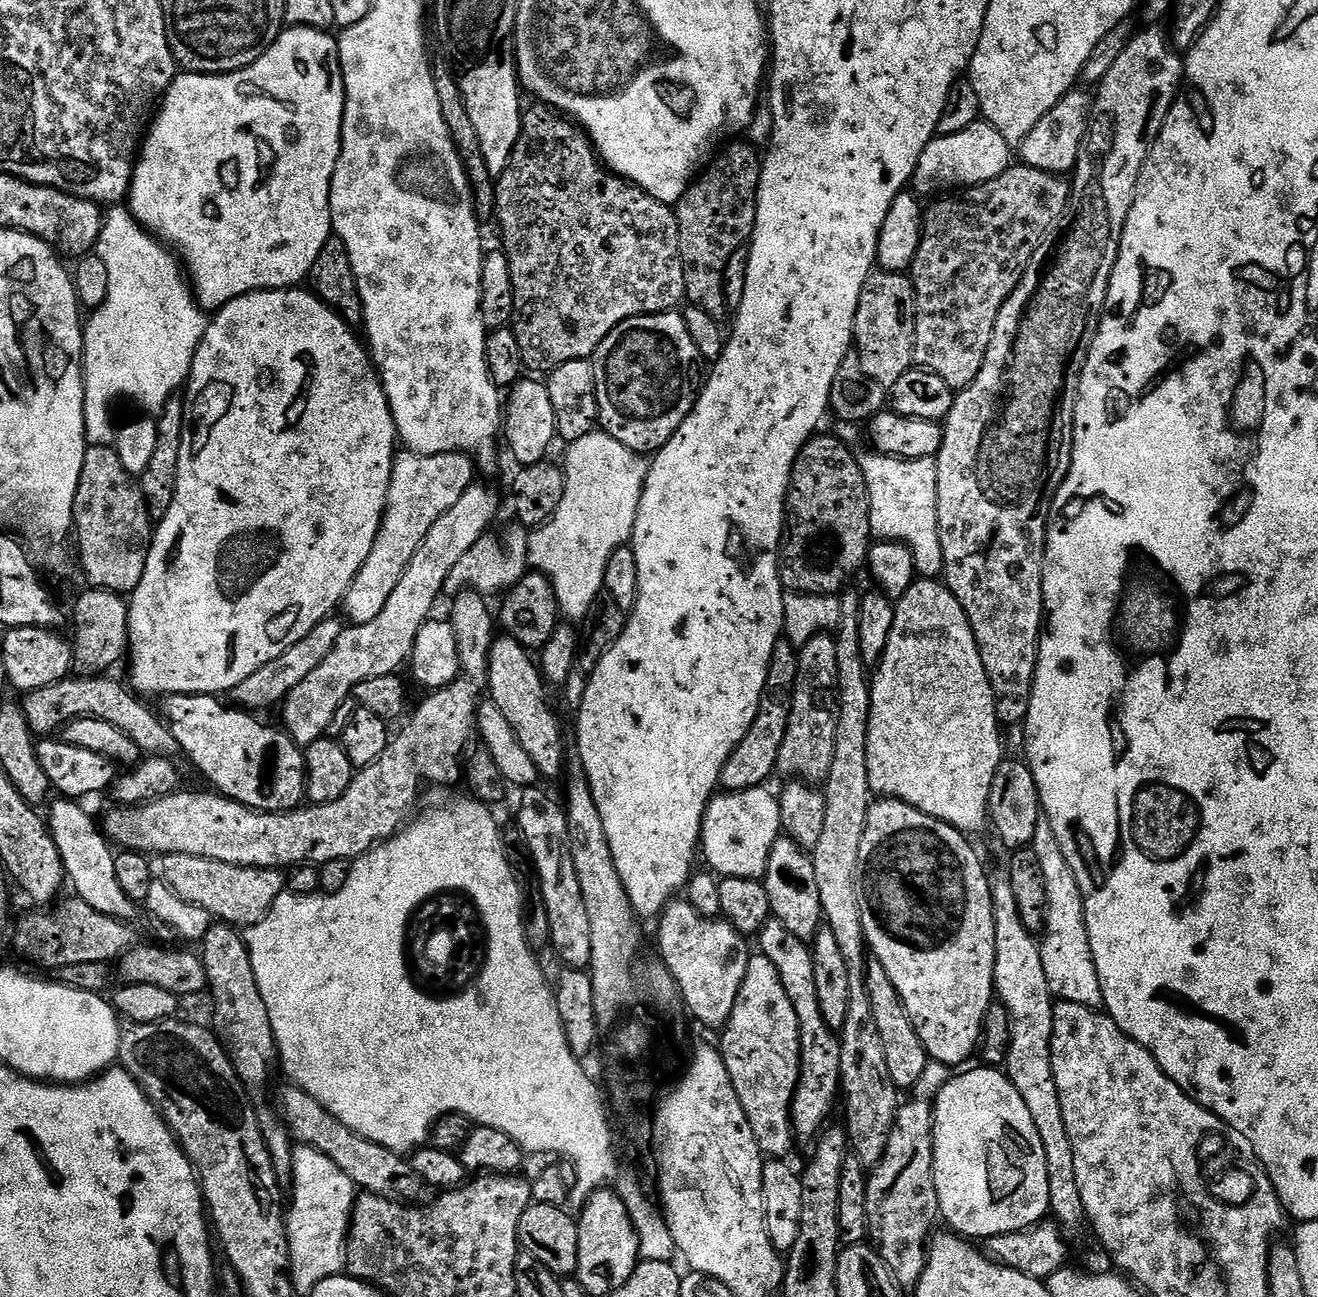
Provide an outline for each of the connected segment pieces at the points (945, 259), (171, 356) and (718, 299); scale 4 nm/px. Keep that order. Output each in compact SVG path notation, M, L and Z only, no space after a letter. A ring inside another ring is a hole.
M1017 163L990 182L927 205L924 237L910 269L916 291L915 367L938 374L953 390L969 388L974 378L978 378L1002 306L1020 285L1040 243L1056 227L1068 207L1070 192L1065 181L1063 184L1060 180L1063 179L1059 175Z
M135 230L129 236L101 235L99 247L110 274L110 291L102 306L91 309L84 324L84 421L89 445L111 445L112 403L129 400L141 408L141 413L156 414L168 404L168 399L179 393L188 383L194 354L206 334L210 320L200 307L192 291L186 272L179 263L160 264L161 241L147 230Z
M740 142L729 143L674 205L687 303L698 310L706 310L710 318L718 321L723 321L724 315L730 312L724 293L726 262L751 241L756 225L756 195L760 189L761 153L756 153L748 144L736 143Z

